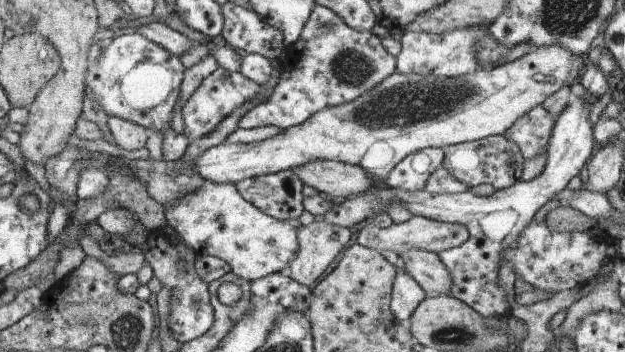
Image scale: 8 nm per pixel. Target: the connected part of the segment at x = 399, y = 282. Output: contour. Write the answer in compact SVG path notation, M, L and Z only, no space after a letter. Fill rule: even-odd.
M401 263L397 265L397 274L392 286L390 309L400 322L408 323L413 311L425 299L424 288L415 282Z

